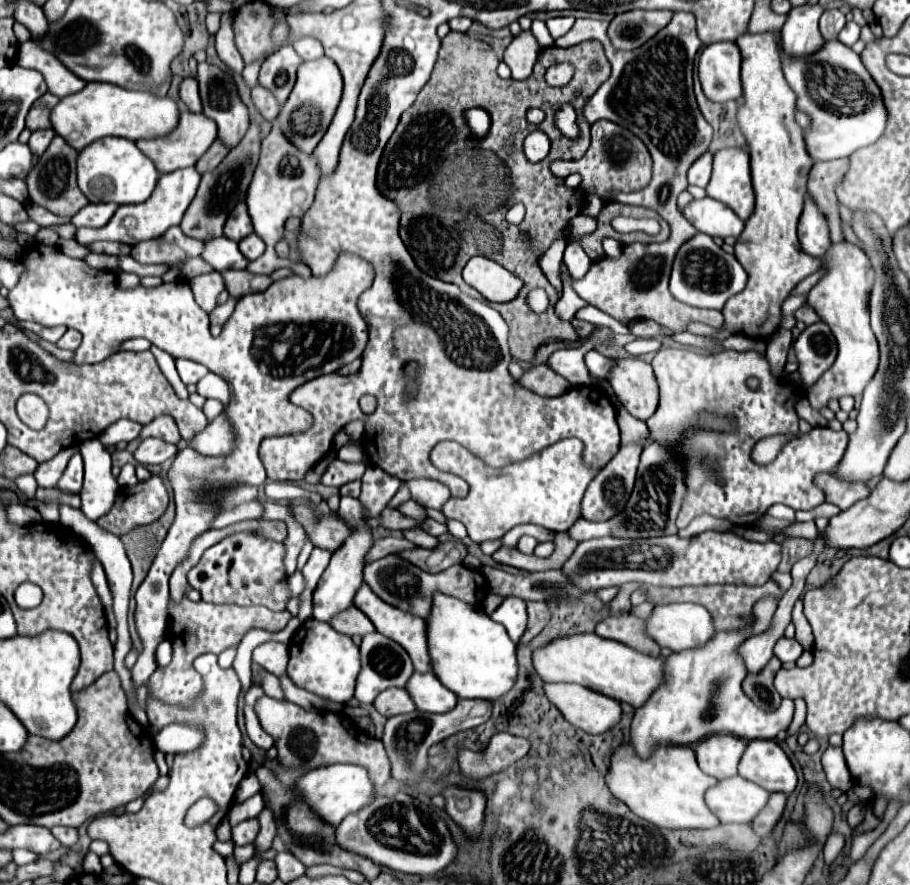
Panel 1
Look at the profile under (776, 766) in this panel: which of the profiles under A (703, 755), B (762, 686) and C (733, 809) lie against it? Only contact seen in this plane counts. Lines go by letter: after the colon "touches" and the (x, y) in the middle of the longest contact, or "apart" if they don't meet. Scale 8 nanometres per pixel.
A: touches (740, 757)
B: apart
C: touches (754, 782)

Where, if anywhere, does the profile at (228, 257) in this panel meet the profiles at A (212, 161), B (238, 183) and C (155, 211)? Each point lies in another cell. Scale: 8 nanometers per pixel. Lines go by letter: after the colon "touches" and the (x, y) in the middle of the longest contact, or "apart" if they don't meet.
A: apart
B: touches (213, 238)
C: apart

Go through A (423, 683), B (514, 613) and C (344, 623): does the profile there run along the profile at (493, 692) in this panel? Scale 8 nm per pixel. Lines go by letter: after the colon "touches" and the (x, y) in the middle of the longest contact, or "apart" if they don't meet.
A: touches (444, 684)
B: touches (504, 628)
C: apart

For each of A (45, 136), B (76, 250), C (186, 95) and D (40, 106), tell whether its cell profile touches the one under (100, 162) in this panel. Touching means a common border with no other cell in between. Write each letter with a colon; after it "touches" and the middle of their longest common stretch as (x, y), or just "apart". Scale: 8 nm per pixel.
A: apart
B: apart
C: apart
D: apart

